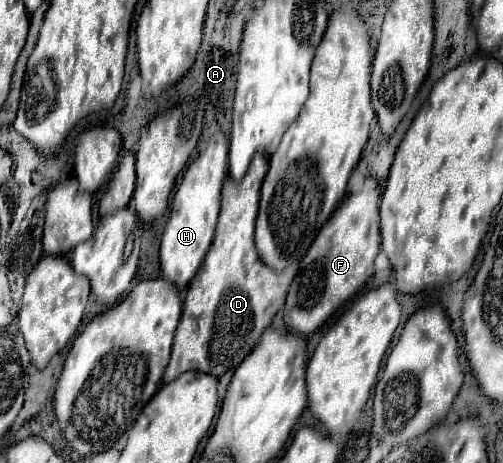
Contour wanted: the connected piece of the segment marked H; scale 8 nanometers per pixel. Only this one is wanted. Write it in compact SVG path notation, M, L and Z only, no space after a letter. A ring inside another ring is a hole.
M218 133L208 141L208 147L184 173L182 183L174 193L170 219L162 235L162 245L160 245L162 277L174 283L178 289L188 287L200 263L204 261L206 251L212 245L214 229L220 213L220 191L226 177L228 177L228 139L224 137L224 133Z

